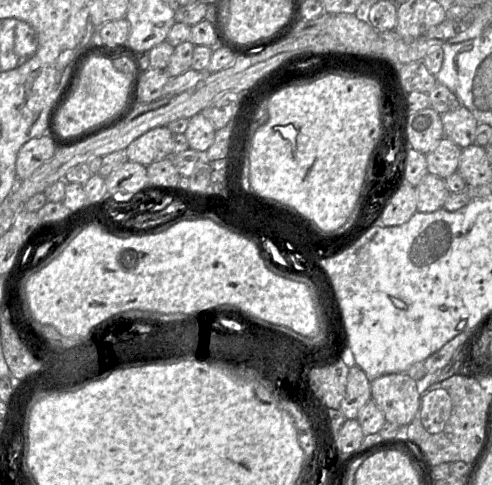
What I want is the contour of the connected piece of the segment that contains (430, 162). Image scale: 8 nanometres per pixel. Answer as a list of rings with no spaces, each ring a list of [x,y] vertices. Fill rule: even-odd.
[[[444,137],[438,146],[426,155],[428,173],[445,179],[458,171],[460,148],[453,140]]]

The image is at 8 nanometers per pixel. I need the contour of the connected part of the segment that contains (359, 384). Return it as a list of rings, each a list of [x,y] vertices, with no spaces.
[[[351,364],[345,395],[340,404],[340,411],[346,419],[356,419],[359,410],[371,399],[371,380],[357,365]]]

